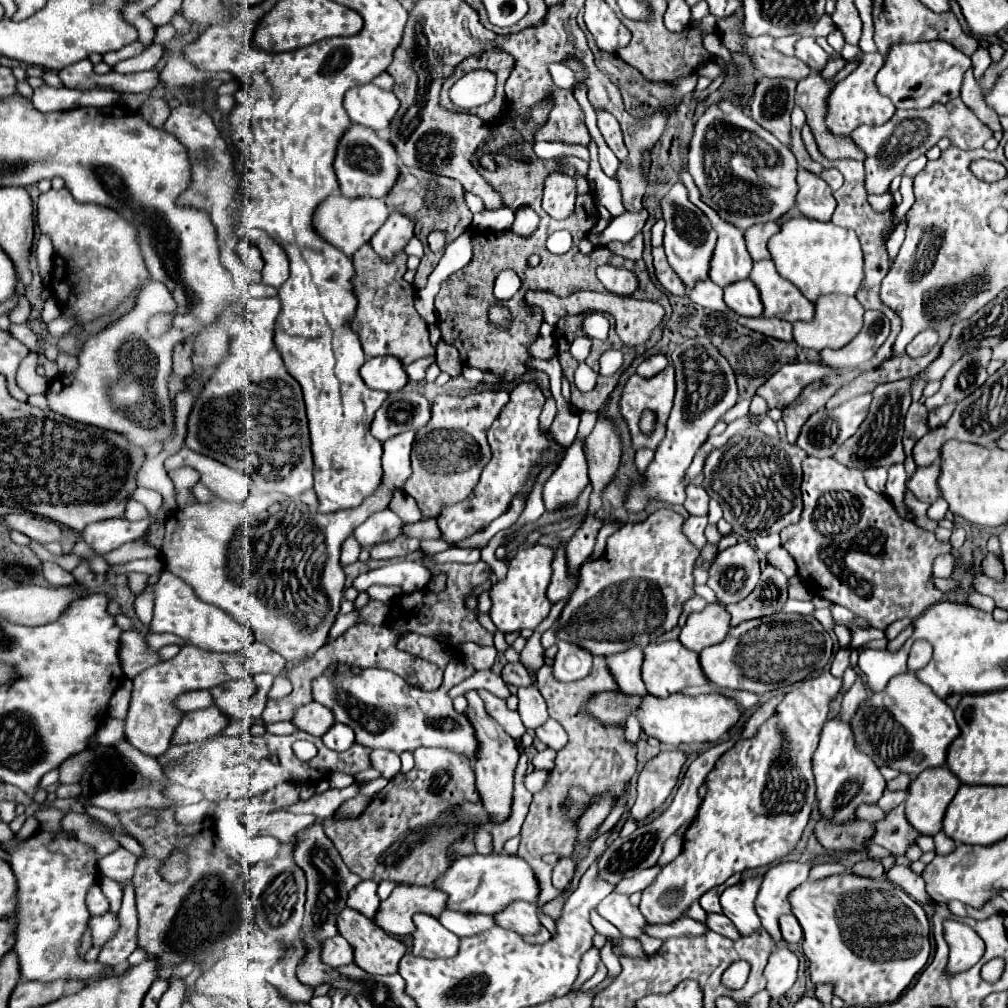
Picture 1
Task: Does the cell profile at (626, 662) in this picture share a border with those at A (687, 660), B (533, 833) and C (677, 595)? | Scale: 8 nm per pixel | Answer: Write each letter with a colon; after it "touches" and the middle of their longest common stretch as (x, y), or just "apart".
A: touches (641, 671)
B: touches (612, 674)
C: touches (624, 650)

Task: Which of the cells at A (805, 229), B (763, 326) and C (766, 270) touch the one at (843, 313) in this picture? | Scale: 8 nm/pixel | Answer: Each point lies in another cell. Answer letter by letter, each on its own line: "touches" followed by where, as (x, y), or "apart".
A: touches (835, 293)
B: touches (792, 332)
C: touches (807, 321)

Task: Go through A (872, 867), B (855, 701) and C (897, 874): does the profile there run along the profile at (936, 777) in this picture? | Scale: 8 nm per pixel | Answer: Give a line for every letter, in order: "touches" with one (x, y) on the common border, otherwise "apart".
A: apart
B: apart
C: apart

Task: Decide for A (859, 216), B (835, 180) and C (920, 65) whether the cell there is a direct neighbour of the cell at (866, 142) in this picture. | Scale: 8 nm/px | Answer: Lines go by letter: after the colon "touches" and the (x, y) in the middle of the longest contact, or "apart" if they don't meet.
A: touches (864, 178)
B: apart
C: touches (927, 107)

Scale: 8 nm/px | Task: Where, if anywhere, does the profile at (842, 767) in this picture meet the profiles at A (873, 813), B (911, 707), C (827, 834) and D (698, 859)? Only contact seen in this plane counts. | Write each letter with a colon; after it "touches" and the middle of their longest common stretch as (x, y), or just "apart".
A: touches (863, 804)
B: touches (860, 748)
C: touches (838, 822)
D: touches (812, 766)

